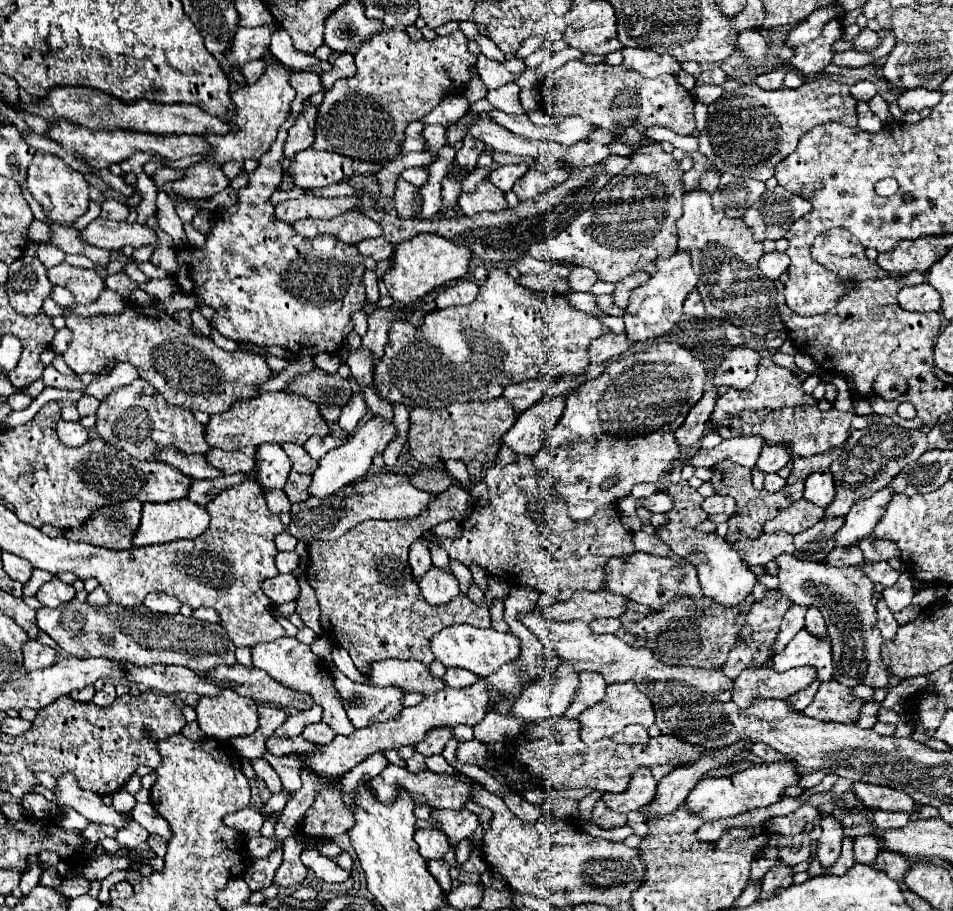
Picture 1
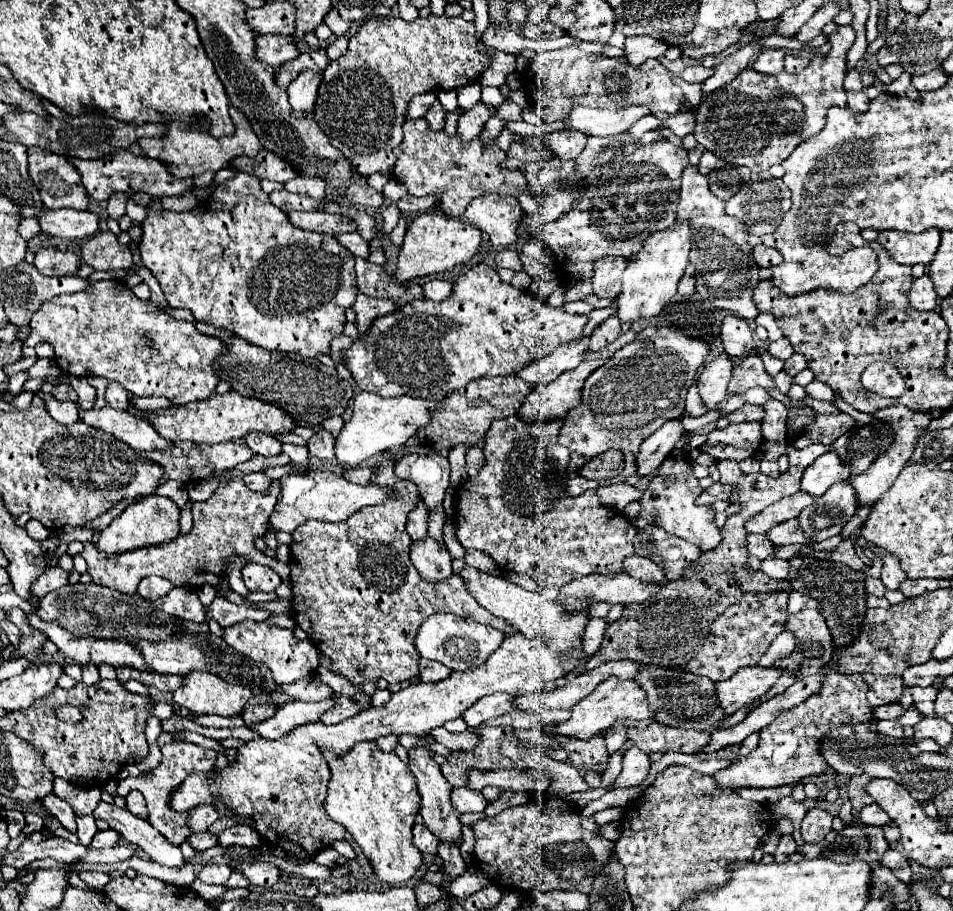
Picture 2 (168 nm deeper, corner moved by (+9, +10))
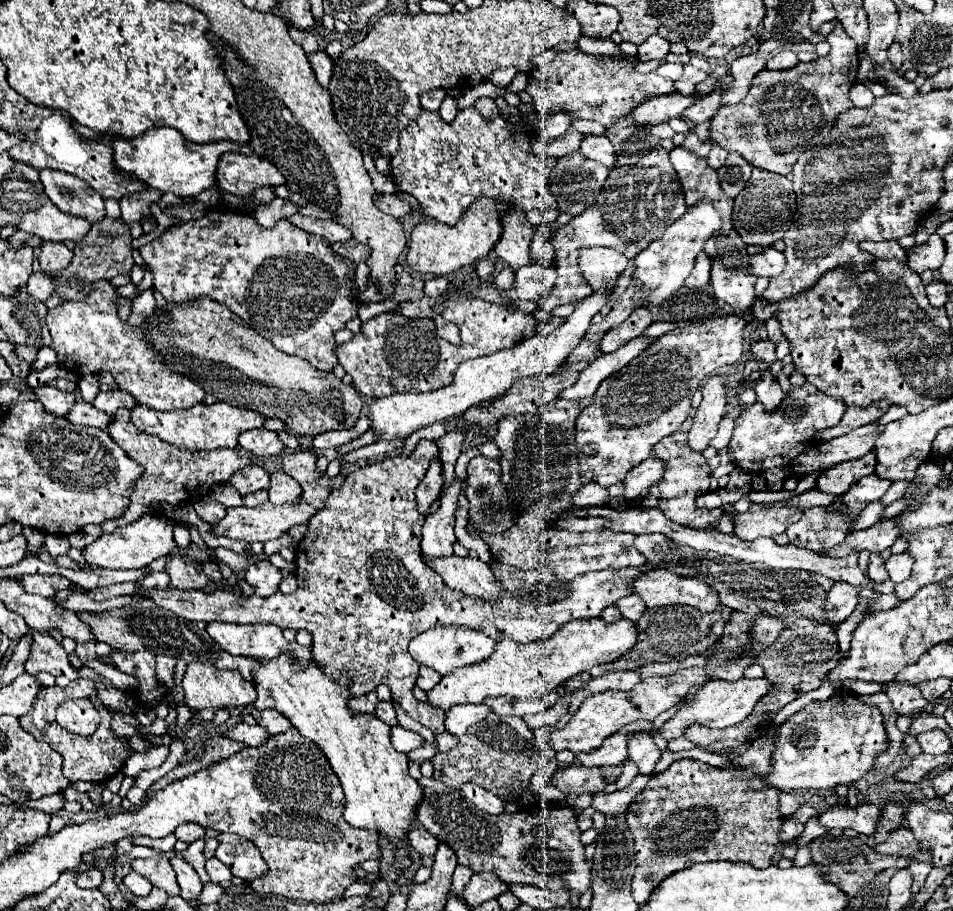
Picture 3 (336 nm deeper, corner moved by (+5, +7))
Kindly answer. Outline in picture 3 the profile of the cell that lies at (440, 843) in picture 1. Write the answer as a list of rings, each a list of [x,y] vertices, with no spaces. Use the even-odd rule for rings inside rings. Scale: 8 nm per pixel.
[[[413,828],[409,834],[407,834],[407,840],[411,844],[411,848],[415,852],[419,852],[421,856],[435,856],[437,852],[437,838],[433,838],[425,828]]]

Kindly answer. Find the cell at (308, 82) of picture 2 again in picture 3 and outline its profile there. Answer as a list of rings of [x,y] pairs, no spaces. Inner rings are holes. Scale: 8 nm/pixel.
[[[319,50],[319,52],[309,54],[309,62],[313,66],[313,72],[315,72],[319,84],[327,86],[329,78],[331,78],[331,70],[333,70],[333,60],[329,56],[325,56],[323,50]]]

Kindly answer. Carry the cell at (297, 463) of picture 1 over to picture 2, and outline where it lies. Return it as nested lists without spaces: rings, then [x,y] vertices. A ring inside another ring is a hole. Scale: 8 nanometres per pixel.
[[[283,445],[283,453],[291,457],[291,463],[297,465],[309,465],[309,449],[299,447],[299,445]]]

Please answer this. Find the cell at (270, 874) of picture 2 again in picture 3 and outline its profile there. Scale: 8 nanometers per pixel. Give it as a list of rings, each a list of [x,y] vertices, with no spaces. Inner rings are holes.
[[[219,834],[217,840],[219,846],[215,856],[233,872],[233,876],[249,882],[253,878],[259,878],[267,870],[265,860],[249,840],[235,834]]]

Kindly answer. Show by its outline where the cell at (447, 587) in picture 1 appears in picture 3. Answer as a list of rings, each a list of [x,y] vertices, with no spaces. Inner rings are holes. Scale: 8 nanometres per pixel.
[[[453,480],[439,498],[439,510],[431,512],[423,524],[421,552],[427,558],[451,556],[455,542],[455,512],[459,508],[459,496],[465,492],[467,480]]]

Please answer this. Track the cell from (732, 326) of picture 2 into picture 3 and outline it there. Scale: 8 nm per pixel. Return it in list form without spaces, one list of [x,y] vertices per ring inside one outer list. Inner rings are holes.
[[[763,340],[763,342],[753,344],[753,346],[751,346],[751,352],[753,352],[759,360],[763,360],[763,362],[767,362],[767,364],[773,364],[773,362],[777,360],[775,348],[777,348],[777,344],[773,344],[771,340]]]

